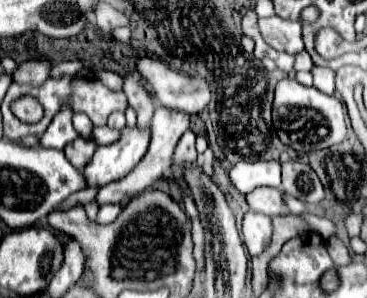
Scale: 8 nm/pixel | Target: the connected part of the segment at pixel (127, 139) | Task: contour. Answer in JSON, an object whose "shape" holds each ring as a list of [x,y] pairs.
{"shape":[[[138,127],[124,129],[120,141],[98,147],[92,161],[82,169],[86,187],[102,187],[112,181],[126,177],[146,153],[150,143],[150,129],[140,131]]]}

